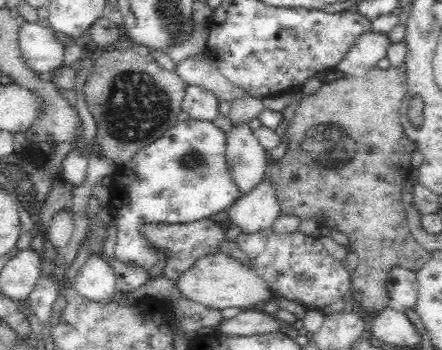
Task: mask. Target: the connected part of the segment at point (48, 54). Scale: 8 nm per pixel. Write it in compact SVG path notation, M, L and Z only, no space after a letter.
M22 22L18 32L21 59L39 74L63 67L65 47L53 35L53 30L39 22Z

